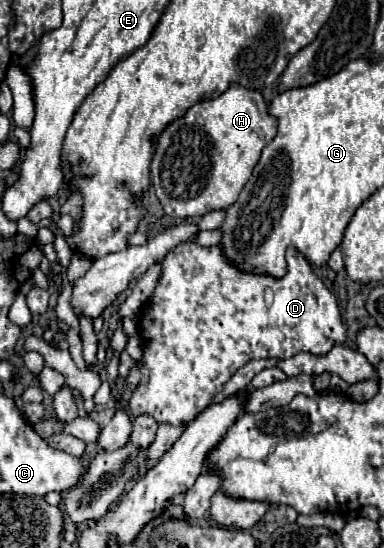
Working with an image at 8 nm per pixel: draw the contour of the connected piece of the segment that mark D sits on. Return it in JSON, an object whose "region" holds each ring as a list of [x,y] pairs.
{"region":[[[184,242],[180,246],[176,246],[172,252],[166,254],[166,258],[160,262],[162,266],[162,274],[154,286],[154,292],[150,294],[148,302],[142,306],[140,310],[140,336],[142,336],[142,360],[140,360],[140,372],[142,372],[142,380],[136,386],[136,390],[132,392],[130,398],[130,414],[132,416],[142,416],[148,414],[152,416],[158,424],[172,424],[172,426],[182,426],[192,422],[210,402],[212,398],[220,392],[220,388],[232,378],[232,374],[242,368],[244,364],[248,364],[250,360],[260,360],[260,358],[292,358],[298,352],[312,352],[312,354],[326,354],[336,342],[344,342],[346,340],[346,328],[342,324],[342,316],[338,310],[338,302],[334,298],[334,294],[324,286],[324,282],[314,274],[312,266],[308,264],[308,260],[304,260],[304,256],[300,256],[300,252],[296,252],[296,248],[288,248],[288,256],[286,256],[286,274],[282,278],[274,278],[268,274],[254,274],[254,272],[240,272],[240,268],[236,268],[236,264],[228,264],[228,260],[224,260],[224,254],[220,252],[220,244],[216,246],[200,246],[196,242]]]}

